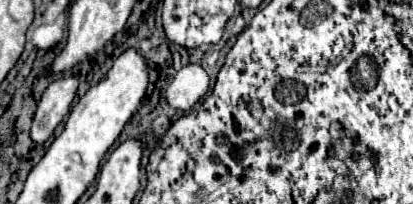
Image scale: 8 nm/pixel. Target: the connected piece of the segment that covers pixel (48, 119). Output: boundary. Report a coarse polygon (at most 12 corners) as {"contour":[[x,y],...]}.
{"contour":[[79,76],[53,80],[37,104],[31,138],[43,144],[65,118]]}

